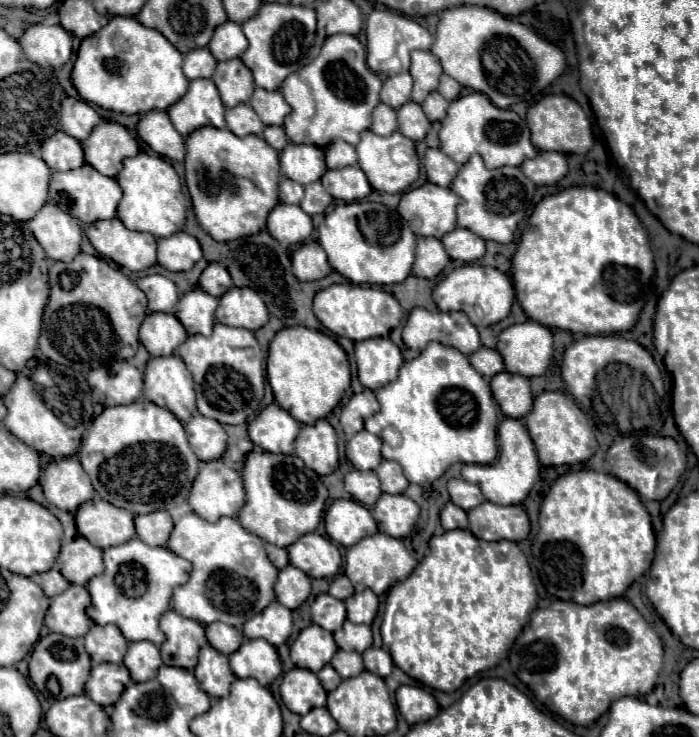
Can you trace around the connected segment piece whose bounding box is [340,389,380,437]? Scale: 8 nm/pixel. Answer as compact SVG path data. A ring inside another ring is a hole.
M364 389L362 393L352 395L350 401L344 405L342 415L340 415L340 425L342 425L344 433L348 437L352 437L358 431L362 431L364 429L364 421L368 417L372 417L374 413L378 413L378 409L380 409L380 405L378 405L378 401L376 401L372 391Z

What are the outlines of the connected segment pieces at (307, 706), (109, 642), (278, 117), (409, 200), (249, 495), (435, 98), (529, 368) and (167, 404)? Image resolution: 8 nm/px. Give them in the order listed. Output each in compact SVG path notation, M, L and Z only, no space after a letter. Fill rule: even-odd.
M294 667L288 671L280 683L282 703L298 715L306 715L314 707L326 705L326 691L322 689L318 677L312 671Z
M94 625L84 637L92 663L122 663L128 641L116 625Z
M260 87L254 89L250 105L258 113L264 125L282 125L284 117L292 111L288 103L284 103L280 91L264 91Z
M426 183L412 191L406 191L400 199L398 211L402 219L420 237L442 239L456 227L456 207L460 199L446 187Z
M252 451L246 457L242 479L246 489L246 505L244 511L240 511L238 521L246 531L278 547L290 547L302 535L312 533L318 527L328 491L320 483L318 475L306 469L300 457Z
M432 93L428 95L428 99L422 103L424 107L424 113L428 115L428 119L434 123L434 121L442 121L446 117L446 111L448 111L448 101L440 95L440 93Z
M536 321L512 325L498 335L498 353L508 373L544 375L552 359L552 331Z
M176 355L152 357L144 371L144 397L164 407L180 421L196 415L196 395L192 375Z

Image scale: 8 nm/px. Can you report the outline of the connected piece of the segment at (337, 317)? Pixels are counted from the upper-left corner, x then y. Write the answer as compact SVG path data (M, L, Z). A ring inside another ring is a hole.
M354 283L330 285L318 291L314 297L312 311L328 331L340 337L348 337L352 341L362 341L370 337L388 337L388 333L400 323L404 315L400 303L390 293L374 287L360 287Z

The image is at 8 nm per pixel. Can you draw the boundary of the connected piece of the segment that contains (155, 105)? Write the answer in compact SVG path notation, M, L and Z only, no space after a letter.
M112 17L106 27L86 37L70 77L84 101L124 115L142 115L152 109L166 111L188 89L180 51L160 31L144 27L134 17Z

